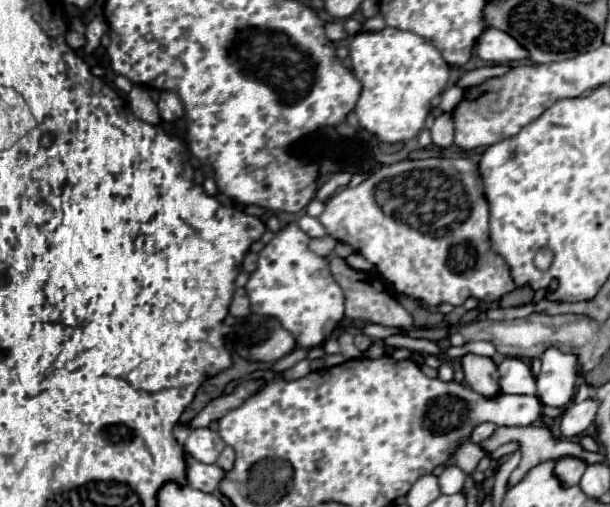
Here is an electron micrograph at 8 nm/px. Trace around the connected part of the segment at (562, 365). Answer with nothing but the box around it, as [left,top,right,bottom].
[537,346,577,406]

